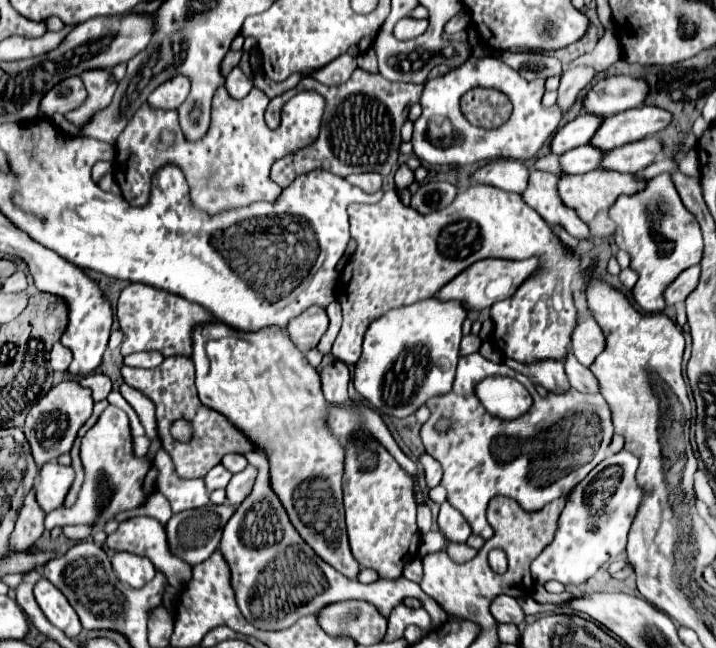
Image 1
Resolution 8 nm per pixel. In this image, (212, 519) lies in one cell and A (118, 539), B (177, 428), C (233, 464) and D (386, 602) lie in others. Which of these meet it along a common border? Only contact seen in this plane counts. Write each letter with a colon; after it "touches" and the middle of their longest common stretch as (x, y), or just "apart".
A: touches (171, 552)
B: apart
C: apart
D: touches (224, 527)

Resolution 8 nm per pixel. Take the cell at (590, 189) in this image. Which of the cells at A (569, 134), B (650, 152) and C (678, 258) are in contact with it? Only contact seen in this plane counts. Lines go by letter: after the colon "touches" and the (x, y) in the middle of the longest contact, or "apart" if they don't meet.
A: apart
B: touches (620, 171)
C: touches (629, 195)

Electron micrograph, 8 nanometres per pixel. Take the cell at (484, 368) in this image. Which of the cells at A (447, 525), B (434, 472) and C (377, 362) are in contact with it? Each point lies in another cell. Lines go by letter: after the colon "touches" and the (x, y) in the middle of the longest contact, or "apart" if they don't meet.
A: touches (461, 513)
B: touches (438, 462)
C: touches (452, 383)

